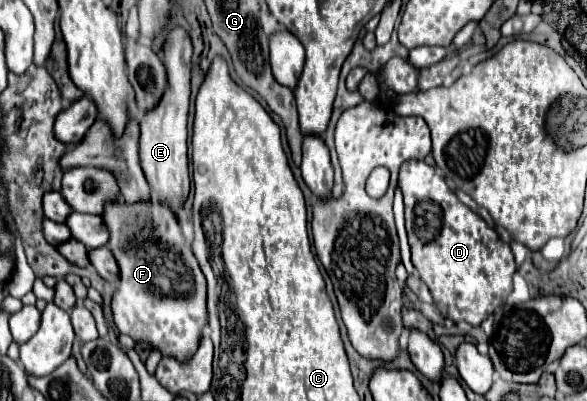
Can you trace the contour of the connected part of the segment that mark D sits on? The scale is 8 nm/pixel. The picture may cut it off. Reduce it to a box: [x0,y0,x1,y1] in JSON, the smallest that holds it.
[398,161,516,325]

